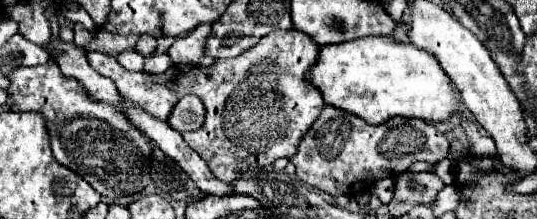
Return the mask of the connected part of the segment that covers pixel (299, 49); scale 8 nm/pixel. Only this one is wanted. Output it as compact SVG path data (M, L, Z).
M296 29L274 31L274 33L266 35L266 37L262 37L252 49L240 53L234 59L216 59L210 67L204 67L204 69L174 65L172 69L168 69L162 75L126 71L126 69L122 69L122 65L118 65L116 57L100 53L100 51L88 51L86 57L88 57L88 63L100 75L110 77L116 83L118 93L124 99L134 101L136 105L140 105L144 111L148 111L156 119L166 121L170 111L172 111L172 107L184 95L200 97L200 101L206 107L206 121L204 121L202 129L192 131L188 137L184 135L184 139L206 161L206 165L210 167L214 177L224 181L224 183L232 183L232 181L240 179L238 161L244 161L248 167L268 169L276 159L292 157L296 153L296 149L298 149L300 139L306 135L306 131L318 119L318 115L320 115L320 111L324 107L324 99L322 99L320 91L314 89L308 83L308 79L306 79L310 67L316 63L318 45L310 37L306 37L306 33L296 31Z

